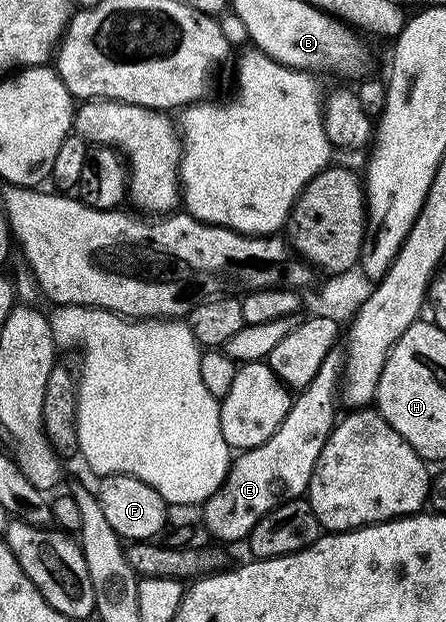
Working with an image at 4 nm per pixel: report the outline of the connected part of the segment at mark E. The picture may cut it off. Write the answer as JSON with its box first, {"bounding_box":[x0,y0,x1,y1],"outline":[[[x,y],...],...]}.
{"bounding_box":[201,347,344,542],"outline":[[[335,347],[327,353],[318,374],[307,388],[300,390],[292,400],[275,433],[265,443],[242,450],[232,460],[224,484],[201,507],[203,523],[215,538],[242,542],[267,511],[273,510],[281,501],[296,500],[306,494],[311,472],[337,422],[335,403],[343,372],[344,352]]]}

